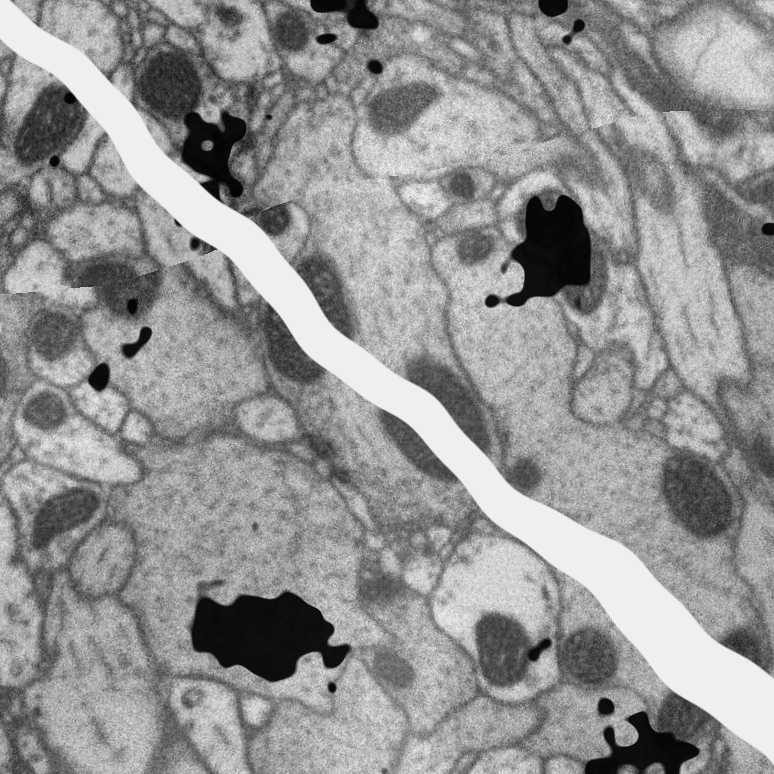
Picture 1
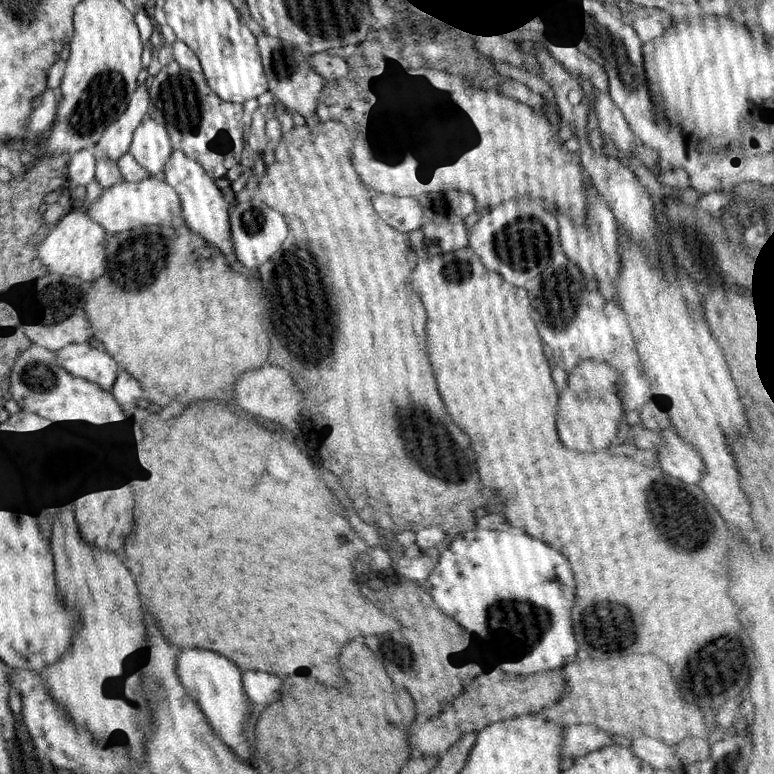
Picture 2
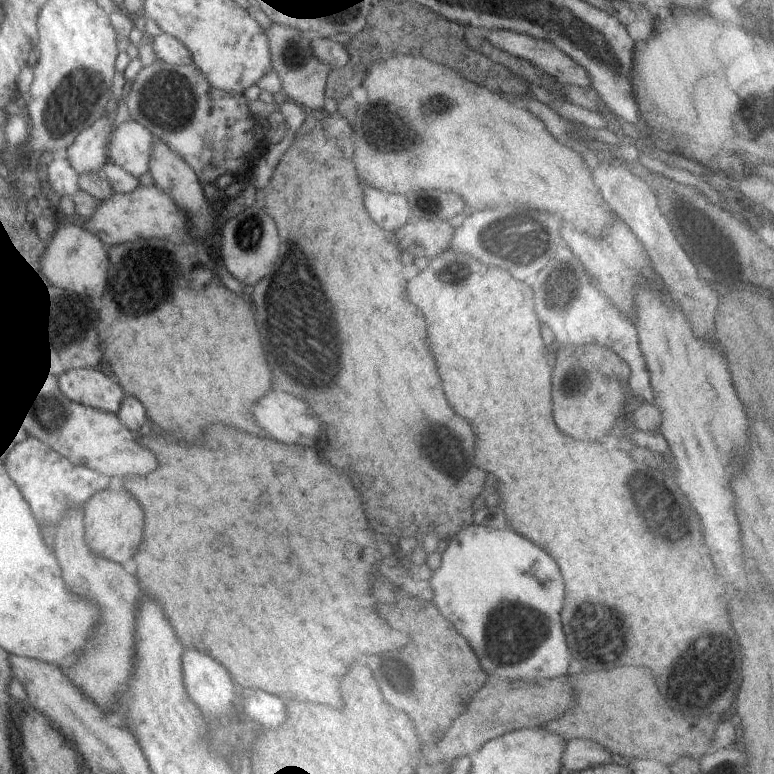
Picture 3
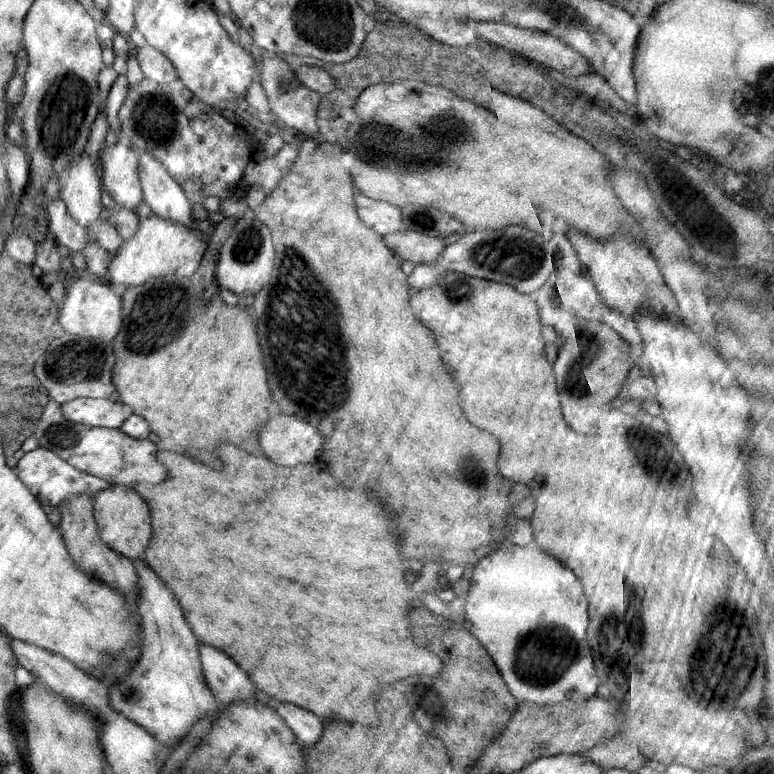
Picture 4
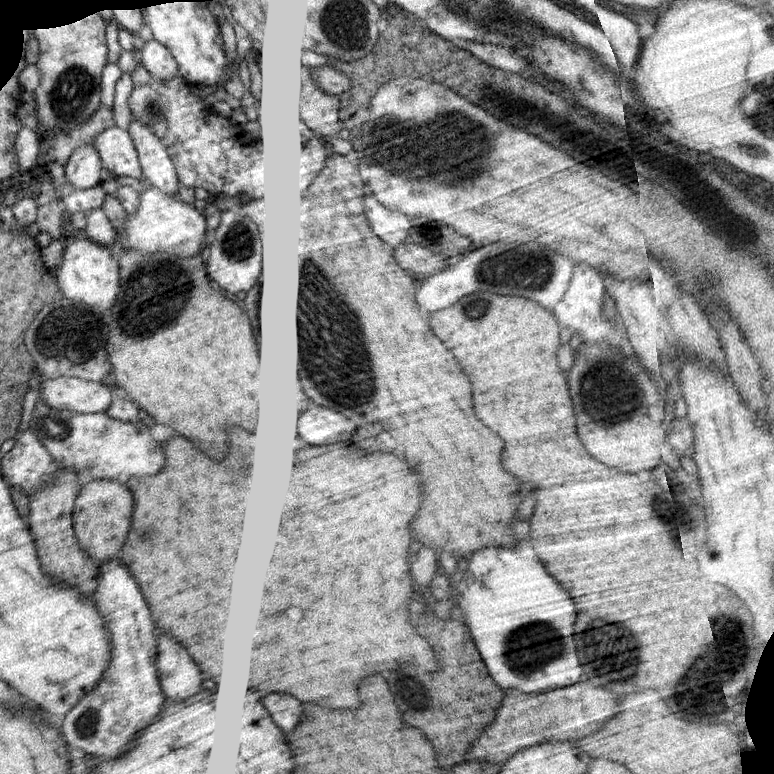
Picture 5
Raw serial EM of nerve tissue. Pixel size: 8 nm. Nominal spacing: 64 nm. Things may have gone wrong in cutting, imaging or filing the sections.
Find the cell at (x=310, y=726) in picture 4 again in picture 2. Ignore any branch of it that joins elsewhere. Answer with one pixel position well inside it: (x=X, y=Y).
(x=264, y=688)

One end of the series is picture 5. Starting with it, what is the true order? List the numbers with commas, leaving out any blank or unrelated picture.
5, 4, 3, 2, 1

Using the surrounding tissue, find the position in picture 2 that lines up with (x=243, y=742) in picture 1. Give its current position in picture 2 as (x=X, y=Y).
(x=249, y=717)

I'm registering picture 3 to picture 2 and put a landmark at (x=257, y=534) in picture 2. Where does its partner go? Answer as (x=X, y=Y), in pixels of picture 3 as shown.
(x=271, y=548)

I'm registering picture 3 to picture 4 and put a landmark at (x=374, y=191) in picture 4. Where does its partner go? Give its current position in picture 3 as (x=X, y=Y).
(x=377, y=177)

